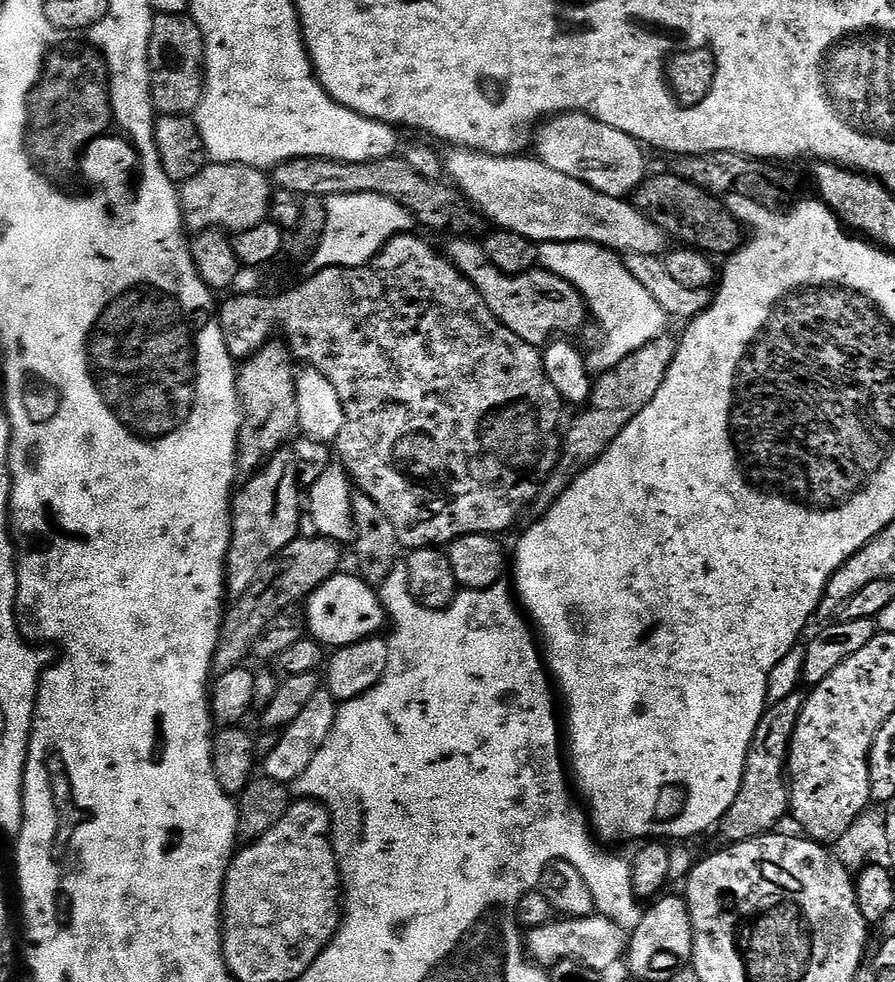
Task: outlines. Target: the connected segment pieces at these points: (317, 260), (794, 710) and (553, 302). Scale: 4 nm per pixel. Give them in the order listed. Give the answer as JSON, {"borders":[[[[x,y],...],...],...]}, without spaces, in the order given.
{"borders":[[[[346,194],[334,196],[327,201],[328,221],[326,222],[324,236],[321,238],[317,250],[310,256],[313,269],[321,268],[357,268],[369,264],[387,244],[401,234],[413,231],[414,217],[407,208],[396,200],[391,200],[378,194]]],[[[788,696],[781,704],[773,703],[769,707],[762,731],[757,735],[752,746],[752,754],[748,758],[748,775],[745,779],[740,799],[733,804],[732,809],[725,814],[718,825],[718,832],[737,844],[743,840],[752,840],[755,836],[767,836],[775,833],[783,816],[790,812],[792,794],[790,791],[790,776],[786,769],[789,767],[790,756],[785,743],[776,740],[791,741],[796,731],[796,721],[802,707],[801,697]]],[[[456,238],[452,241],[452,263],[479,290],[492,313],[527,344],[540,346],[561,334],[572,334],[568,332],[578,331],[583,326],[584,319],[589,319],[590,312],[584,297],[563,276],[556,276],[547,270],[533,270],[520,276],[508,276],[492,264],[483,243],[475,244],[476,240],[472,238]]]]}

